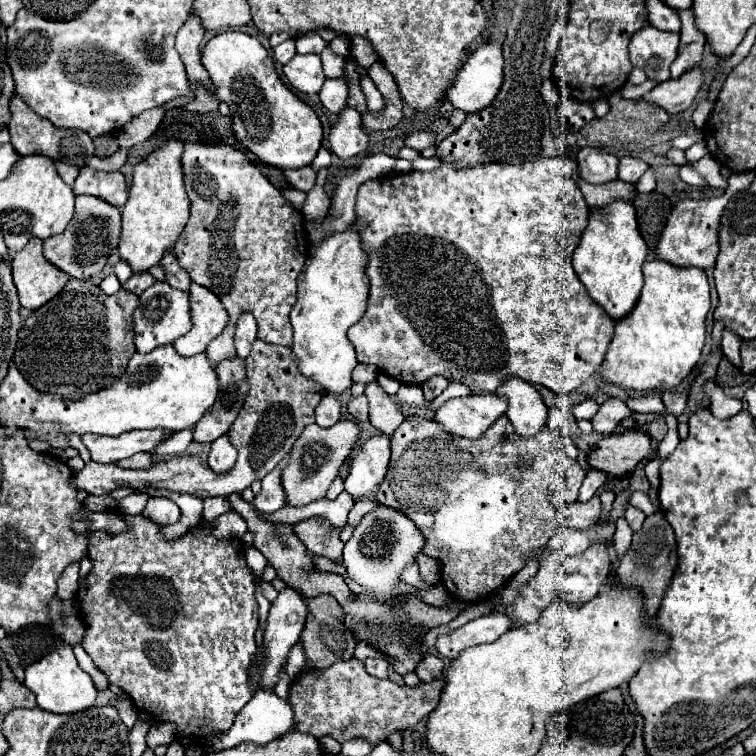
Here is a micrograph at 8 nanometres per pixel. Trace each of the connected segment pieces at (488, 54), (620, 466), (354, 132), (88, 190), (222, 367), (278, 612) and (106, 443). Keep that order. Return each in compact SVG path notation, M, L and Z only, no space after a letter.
M494 42L482 44L480 48L476 48L468 60L464 62L464 66L458 70L458 76L454 80L454 84L448 88L446 98L452 102L454 108L460 108L464 112L478 112L480 108L486 108L494 98L496 92L502 84L502 68L504 68L504 58L502 58L502 48Z
M626 430L602 438L588 458L588 464L596 470L604 470L610 476L624 476L636 468L642 460L656 458L656 448L652 448L648 434Z
M346 106L338 114L328 134L328 146L330 146L330 152L334 152L342 160L352 158L366 150L368 136L362 126L362 114L356 108Z
M82 168L74 182L74 194L92 194L114 206L122 206L128 198L126 180L122 172L100 172L92 168Z
M224 360L218 364L220 376L220 396L216 404L204 412L204 416L196 422L194 440L196 442L214 442L222 434L228 432L230 424L236 420L238 410L244 404L244 396L248 394L248 384L244 376L244 360Z
M292 588L280 590L278 598L270 606L270 614L268 614L266 630L264 630L264 646L260 650L256 666L250 672L252 680L260 682L260 688L270 688L278 682L278 670L286 662L290 646L294 646L300 640L300 634L302 634L304 622L306 622L306 614L308 614L308 606L306 606L304 596L300 592L296 592Z
M132 430L132 432L124 432L120 436L96 436L96 434L82 434L82 442L84 446L90 450L90 456L94 462L102 462L102 464L112 464L118 462L122 458L128 458L136 452L152 452L158 442L162 442L168 434L168 430Z

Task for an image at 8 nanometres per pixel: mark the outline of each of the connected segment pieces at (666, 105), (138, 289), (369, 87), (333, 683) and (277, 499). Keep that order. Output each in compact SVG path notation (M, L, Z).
M696 66L676 80L666 80L658 84L652 92L644 94L644 98L662 104L662 108L668 110L668 114L678 114L692 106L702 84L704 84L704 70L702 66Z
M140 272L140 274L134 274L130 280L126 280L124 284L122 284L122 288L124 290L130 290L130 292L134 292L134 294L142 294L148 286L152 286L156 280L150 276L150 272Z
M364 74L364 76L360 78L360 88L362 88L364 96L366 96L368 110L382 110L382 108L384 108L384 98L382 98L382 94L378 92L376 84L372 82L372 78L370 78L368 74Z
M358 658L336 662L328 670L304 670L298 674L288 690L288 702L294 710L294 728L302 734L310 734L316 740L330 736L340 744L352 738L366 738L374 744L386 740L394 730L406 730L416 726L428 716L440 700L444 680L434 680L418 688L398 686L390 680L368 676L364 664Z
M288 452L286 458L262 480L262 492L258 496L254 496L254 502L252 502L260 512L276 512L276 510L284 508L286 494L282 488L282 480L278 480L278 476L282 474L282 468L290 462L290 456L292 456L292 452Z

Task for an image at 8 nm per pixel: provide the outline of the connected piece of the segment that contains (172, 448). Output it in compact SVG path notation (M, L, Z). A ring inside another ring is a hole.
M184 428L184 430L176 432L176 436L172 436L170 440L166 440L164 444L160 444L156 448L156 454L168 456L168 454L182 454L182 452L186 452L188 444L192 442L192 432L194 432L194 428Z

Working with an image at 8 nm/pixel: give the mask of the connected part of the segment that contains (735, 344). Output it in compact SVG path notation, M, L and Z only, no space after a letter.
M724 330L724 334L722 334L722 352L728 354L728 360L734 366L740 366L738 350L740 350L740 338L736 338L736 336L732 336L732 332Z

